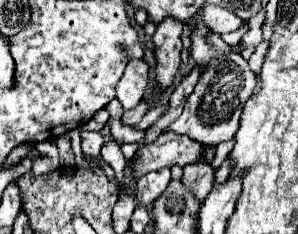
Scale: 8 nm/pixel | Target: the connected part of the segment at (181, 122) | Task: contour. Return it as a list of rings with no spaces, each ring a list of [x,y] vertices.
[[[193,16],[197,30],[191,34],[191,56],[197,64],[203,66],[201,80],[195,86],[195,92],[185,102],[183,114],[169,124],[169,132],[191,136],[193,140],[205,146],[217,146],[225,140],[231,140],[239,128],[239,118],[245,102],[249,100],[255,88],[255,74],[249,70],[247,60],[241,54],[235,54],[229,44],[221,40],[219,34],[211,34],[207,26],[201,22],[201,16]]]

